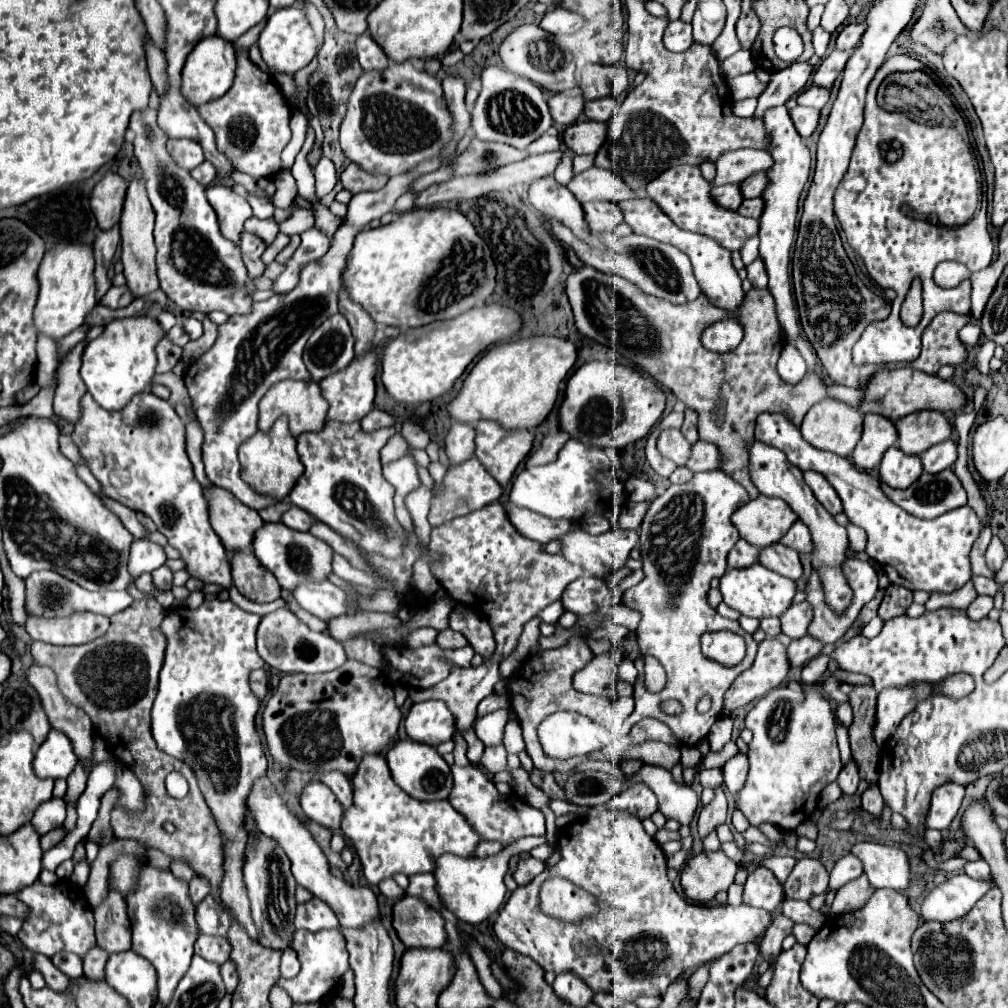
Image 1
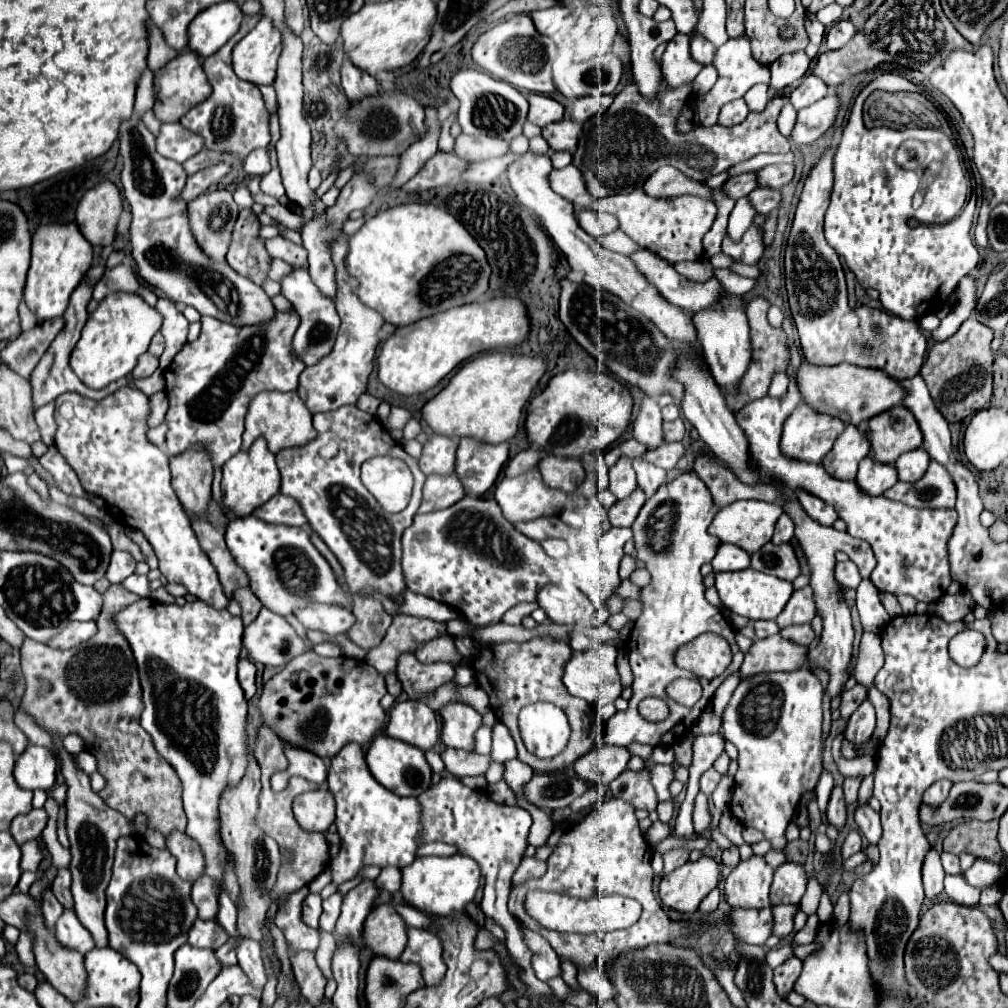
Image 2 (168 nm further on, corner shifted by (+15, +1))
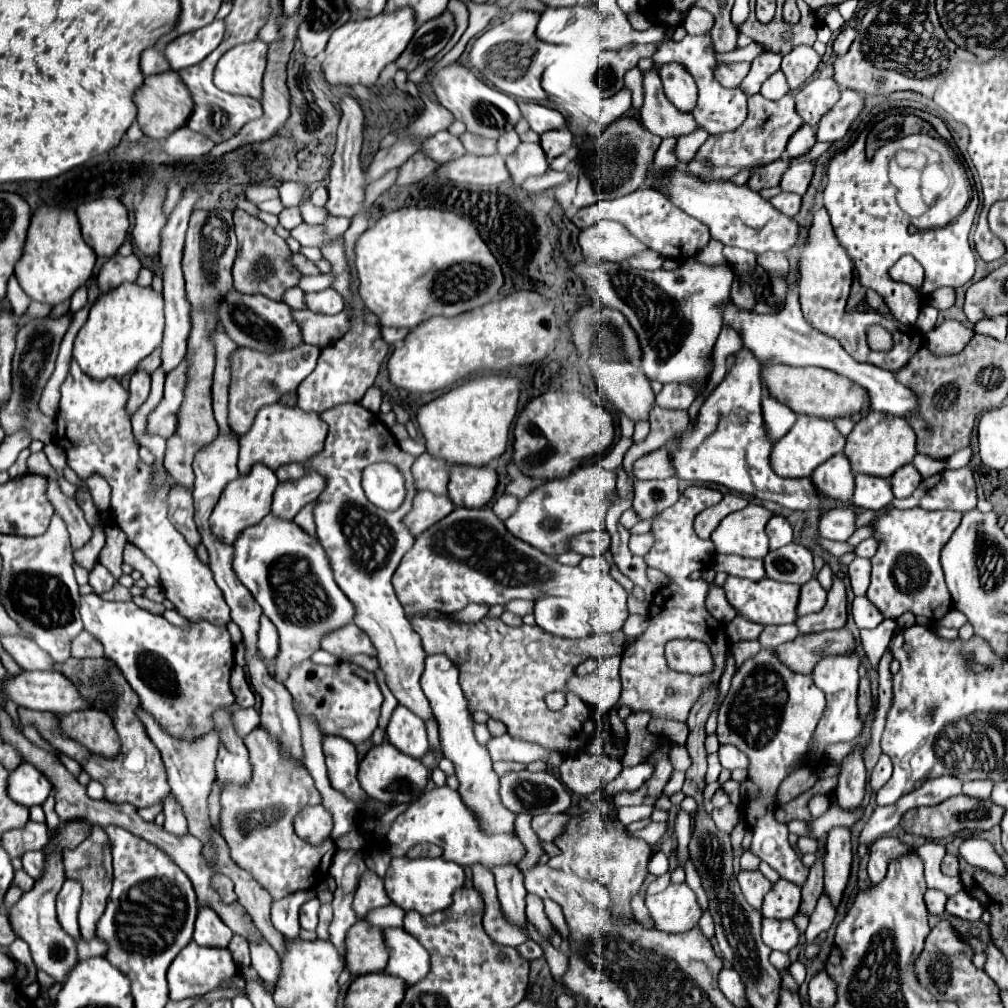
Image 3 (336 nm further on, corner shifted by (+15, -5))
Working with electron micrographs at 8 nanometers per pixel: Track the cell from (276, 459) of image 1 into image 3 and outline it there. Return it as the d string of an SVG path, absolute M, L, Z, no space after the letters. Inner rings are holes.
M257 463L249 475L245 477L237 477L235 481L231 481L225 487L225 493L221 495L219 503L215 505L209 525L215 537L219 537L223 543L233 545L233 541L241 535L241 531L245 531L251 525L257 525L269 511L271 511L271 501L273 501L273 491L277 487L277 477L271 469L267 469L265 465Z

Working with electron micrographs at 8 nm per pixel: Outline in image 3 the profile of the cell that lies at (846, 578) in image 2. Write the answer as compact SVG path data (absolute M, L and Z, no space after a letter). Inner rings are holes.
M855 557L849 563L849 579L855 595L865 595L869 587L869 575L871 575L871 561L863 557Z

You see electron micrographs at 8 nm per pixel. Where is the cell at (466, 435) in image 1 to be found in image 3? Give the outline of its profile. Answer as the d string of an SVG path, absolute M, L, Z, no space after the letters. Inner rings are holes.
M423 453L423 455L417 457L411 473L413 473L413 479L415 479L417 491L431 491L431 493L437 493L437 495L447 493L449 469L443 461L433 459L429 453Z

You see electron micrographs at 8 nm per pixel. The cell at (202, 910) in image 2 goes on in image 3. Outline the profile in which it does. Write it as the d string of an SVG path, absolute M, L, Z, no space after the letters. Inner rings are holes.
M215 875L215 877L213 877L213 887L217 889L217 893L221 895L221 899L223 899L225 903L233 903L233 901L237 899L237 895L235 895L235 891L233 891L233 881L231 881L229 877L225 877L225 875Z

